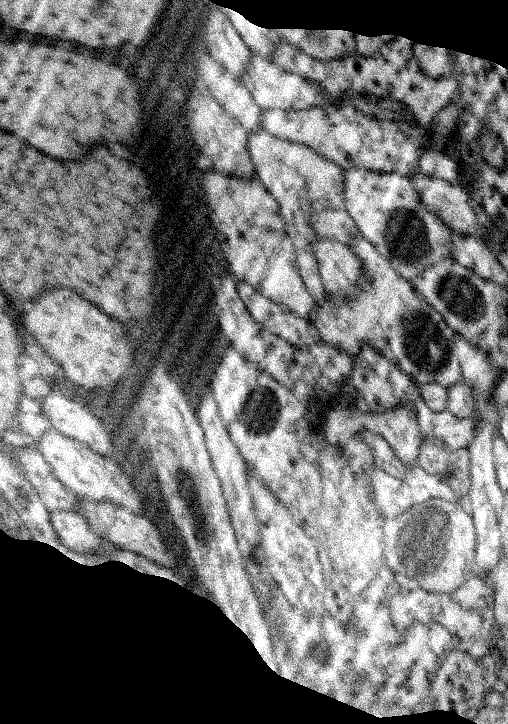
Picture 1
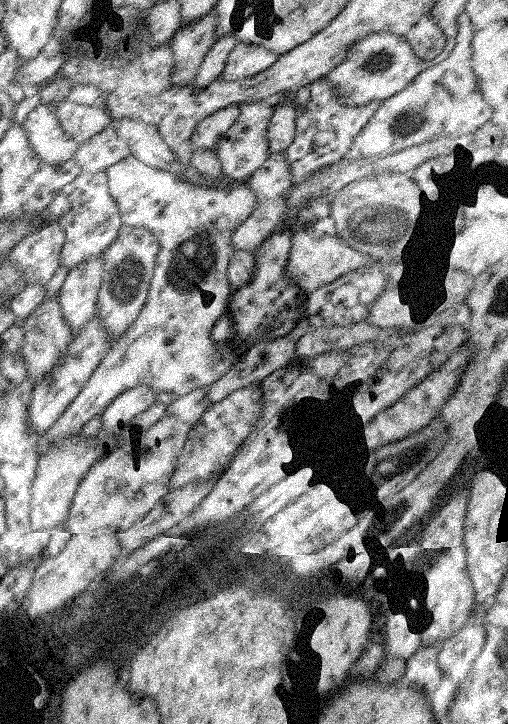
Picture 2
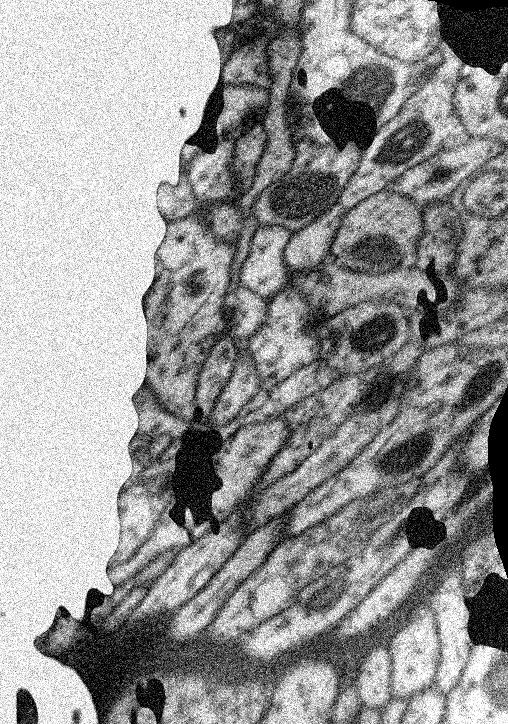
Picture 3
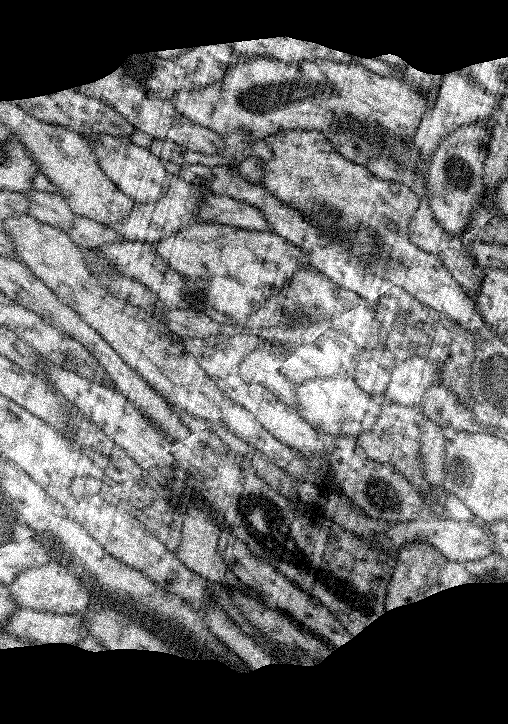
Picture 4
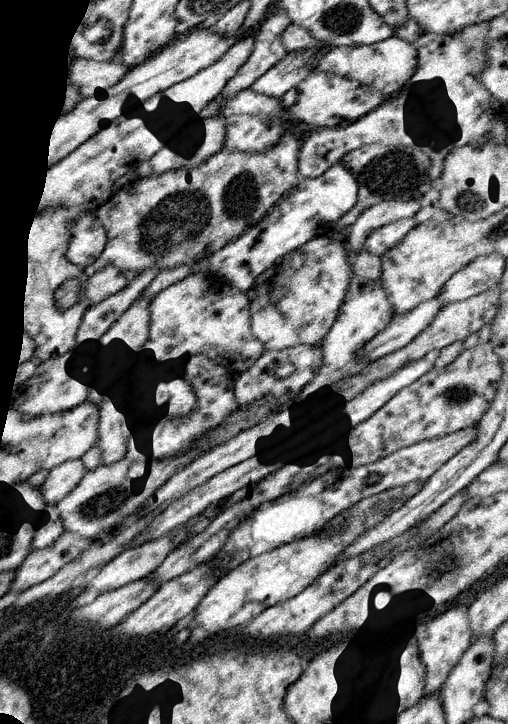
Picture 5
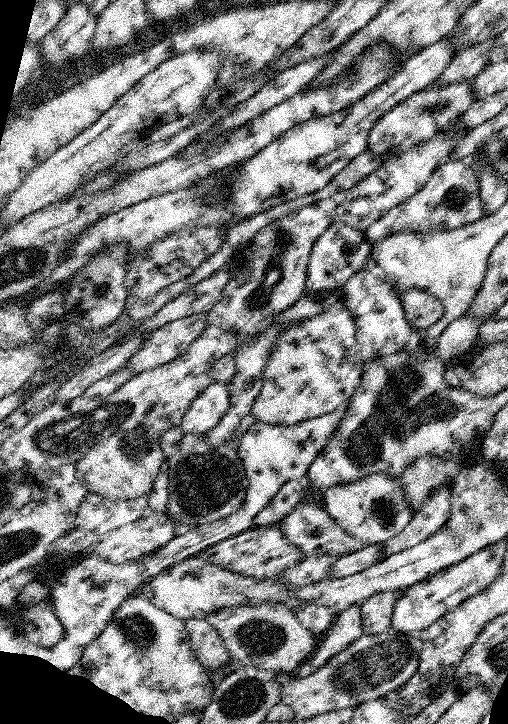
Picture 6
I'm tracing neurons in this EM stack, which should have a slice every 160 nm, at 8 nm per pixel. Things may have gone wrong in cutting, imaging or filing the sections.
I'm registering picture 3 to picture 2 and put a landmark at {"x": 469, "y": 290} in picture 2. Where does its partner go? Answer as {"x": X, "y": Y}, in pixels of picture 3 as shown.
{"x": 472, "y": 313}

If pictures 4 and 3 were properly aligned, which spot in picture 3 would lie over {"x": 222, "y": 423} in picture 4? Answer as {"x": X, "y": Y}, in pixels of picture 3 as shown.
{"x": 284, "y": 480}

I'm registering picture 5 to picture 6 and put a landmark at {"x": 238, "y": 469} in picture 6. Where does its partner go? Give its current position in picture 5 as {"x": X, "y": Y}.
{"x": 351, "y": 186}

